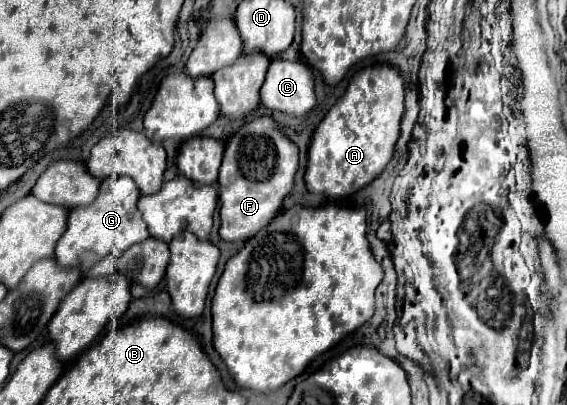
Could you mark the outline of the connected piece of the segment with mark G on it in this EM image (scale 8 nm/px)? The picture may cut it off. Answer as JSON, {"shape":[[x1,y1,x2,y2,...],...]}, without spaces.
{"shape":[[108,177,100,185,98,197,86,205,86,207,76,207,68,215,68,229,60,237,56,245,56,261,60,267,76,267,80,271,92,269,102,257,114,255,120,257,128,247,134,243,140,243,150,237,148,227,142,219,142,213,138,211,138,185,130,177]]}

